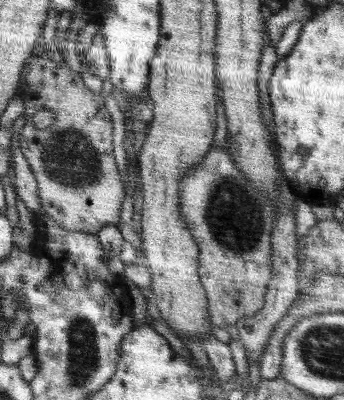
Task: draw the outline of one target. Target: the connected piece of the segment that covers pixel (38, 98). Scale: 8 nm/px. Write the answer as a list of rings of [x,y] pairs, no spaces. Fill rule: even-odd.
[[[43,54],[39,57],[31,56],[30,60],[27,60],[23,77],[25,83],[22,97],[26,102],[23,114],[26,118],[20,131],[20,148],[37,181],[43,211],[49,214],[59,227],[87,235],[97,235],[107,225],[117,225],[126,189],[112,154],[113,123],[104,97],[89,90],[77,70],[71,69],[65,63],[57,65]],[[38,110],[53,110],[53,113],[56,113],[56,120],[49,128],[40,130],[35,127],[33,117]]]

